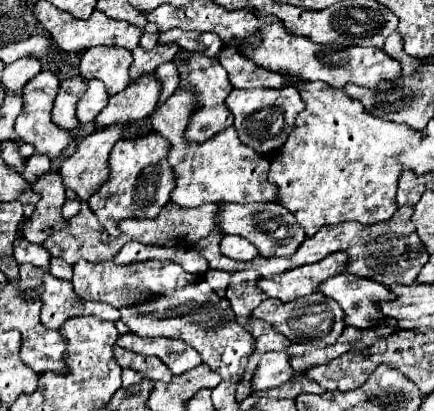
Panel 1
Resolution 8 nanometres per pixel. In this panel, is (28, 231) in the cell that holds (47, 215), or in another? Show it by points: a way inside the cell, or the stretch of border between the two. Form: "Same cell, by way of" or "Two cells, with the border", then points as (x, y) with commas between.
Same cell, by way of (37, 222)

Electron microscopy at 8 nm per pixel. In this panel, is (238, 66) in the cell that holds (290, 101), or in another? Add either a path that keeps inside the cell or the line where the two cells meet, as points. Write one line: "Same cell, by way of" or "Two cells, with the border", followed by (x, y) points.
Two cells, with the border (234, 88), (253, 89), (265, 87), (279, 89), (284, 88), (285, 85)

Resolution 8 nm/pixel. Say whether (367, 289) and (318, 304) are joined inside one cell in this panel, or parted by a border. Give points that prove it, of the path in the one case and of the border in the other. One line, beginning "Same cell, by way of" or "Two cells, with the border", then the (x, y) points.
Two cells, with the border (319, 291), (327, 296), (327, 298), (332, 298), (335, 302), (339, 303), (344, 312), (346, 327)

